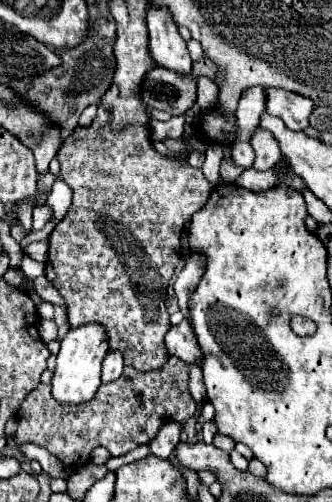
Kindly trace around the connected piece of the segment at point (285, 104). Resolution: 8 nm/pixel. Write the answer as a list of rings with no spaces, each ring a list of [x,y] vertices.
[[[267,89],[267,113],[281,117],[291,131],[303,131],[309,127],[309,115],[313,109],[313,101],[303,95],[281,89]]]

